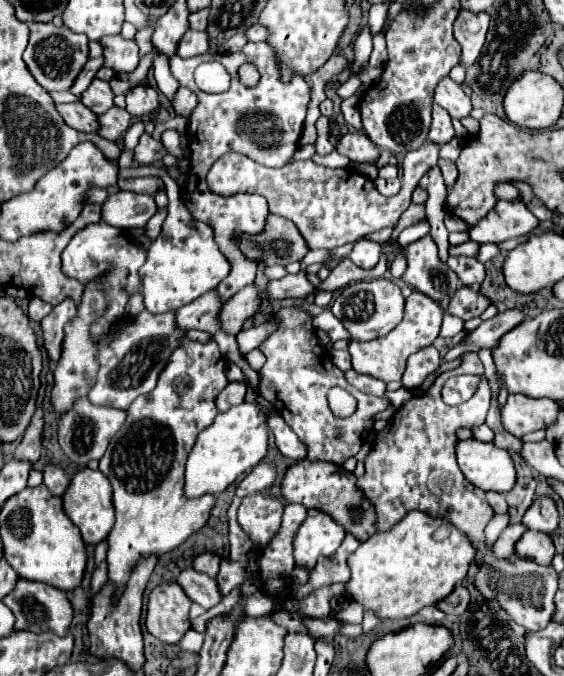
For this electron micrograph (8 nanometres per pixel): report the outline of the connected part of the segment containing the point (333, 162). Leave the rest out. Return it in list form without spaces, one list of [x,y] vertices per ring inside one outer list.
[[[332,151],[330,155],[314,155],[312,157],[312,161],[316,161],[316,163],[320,163],[320,165],[326,165],[326,167],[348,167],[348,163],[350,163],[350,159],[346,159],[346,157],[342,157],[338,151]]]

